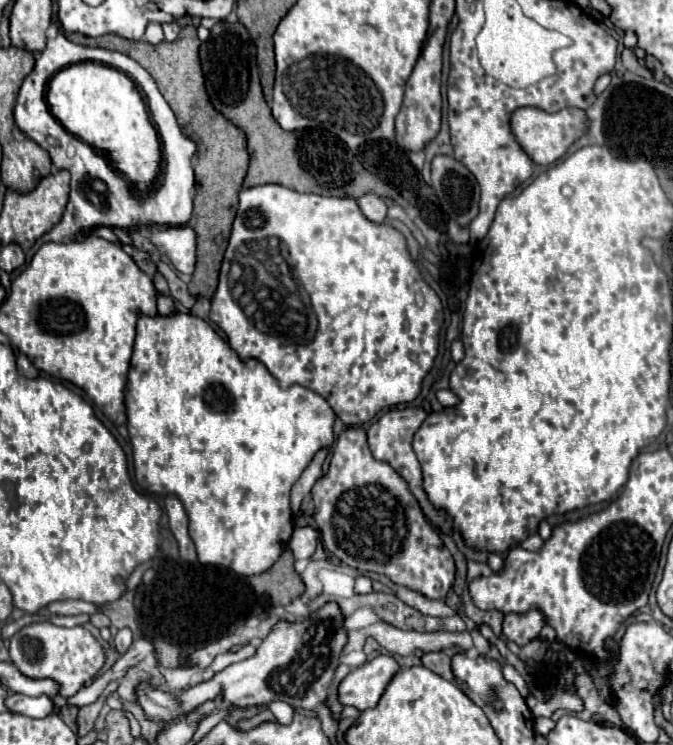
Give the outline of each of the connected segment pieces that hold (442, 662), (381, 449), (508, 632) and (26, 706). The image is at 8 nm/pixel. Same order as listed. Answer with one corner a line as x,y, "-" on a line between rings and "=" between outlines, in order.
429,652
421,658
421,662
431,672
443,676
449,682
455,682
455,676
453,676
453,670
451,670
451,658
445,652
=
403,408
403,410
391,410
387,412
385,416
381,416
375,424
371,424
371,428
367,430
367,444
369,444
369,450
373,452
373,456
381,462
387,462
391,464
391,468
409,484
409,490
413,492
413,496
419,500
425,516
429,516
435,524
439,524
443,528
445,534
451,534
451,520
447,518
447,514
443,510
435,510
429,502
427,502
427,494
423,492
421,488
421,466
415,458
415,452
411,448
411,442
413,442
413,434
415,430
421,426
423,418
425,418
425,410
421,408
=
531,608
523,614
505,614
503,618
503,634
507,640
513,640
519,646
529,644
531,640
539,638
541,628
545,626
547,618
544,617
539,608
=
11,694
5,700
5,706
15,712
29,718
47,718
53,714
53,698
51,696
23,696
23,694

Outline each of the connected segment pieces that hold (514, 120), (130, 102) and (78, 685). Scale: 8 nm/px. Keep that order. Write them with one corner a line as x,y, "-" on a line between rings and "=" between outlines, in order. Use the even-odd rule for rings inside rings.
517,108
511,114
509,124
511,124
511,132
515,140
519,142
523,152
531,158
531,162
547,166
557,162
567,152
567,148
583,134
587,126
587,116
579,108
563,108
555,114
543,112
539,108
=
81,62
63,68
49,82
47,100
55,118
83,142
91,144
99,152
105,152
117,170
133,182
137,190
147,190
159,176
159,136
151,126
147,106
139,98
139,90
127,74
97,64
=
49,620
33,622
29,626
23,626
9,642
9,654
17,670
33,680
51,678
59,686
59,694
65,698
71,698
77,694
89,680
97,676
97,672
105,664
105,652
101,644
95,640
95,636
83,628
65,628
55,626

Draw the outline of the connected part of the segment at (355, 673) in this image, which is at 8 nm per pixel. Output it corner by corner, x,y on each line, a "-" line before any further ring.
377,656
361,668
351,670
339,684
341,704
355,706
359,710
373,708
397,672
399,664
391,656

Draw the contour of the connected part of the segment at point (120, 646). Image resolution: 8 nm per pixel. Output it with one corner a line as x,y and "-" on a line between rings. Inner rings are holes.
129,628
119,630
117,636
113,638
113,642
115,642
115,650
117,650
119,654
123,654
123,652
131,646
131,642
133,642
133,634
131,634
131,630
129,630

